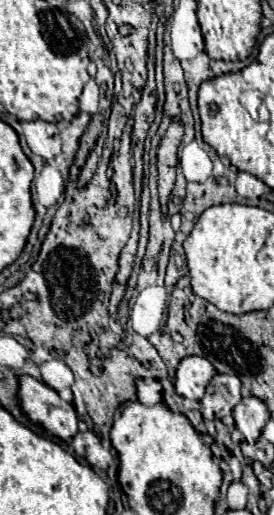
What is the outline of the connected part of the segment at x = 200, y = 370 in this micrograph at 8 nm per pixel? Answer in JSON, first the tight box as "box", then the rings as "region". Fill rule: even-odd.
{"box":[174,355,216,401],"region":[[[198,355],[184,357],[176,369],[176,379],[174,379],[176,393],[182,397],[200,401],[208,381],[214,375],[216,375],[216,369],[212,367],[212,363],[208,359],[198,357]]]}

